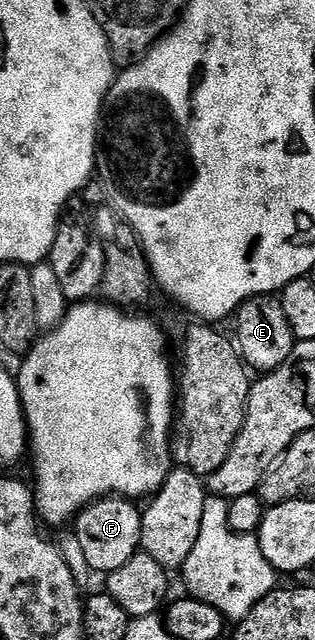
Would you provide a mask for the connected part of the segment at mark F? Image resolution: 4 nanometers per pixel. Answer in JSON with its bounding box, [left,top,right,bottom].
[72,496,142,574]

